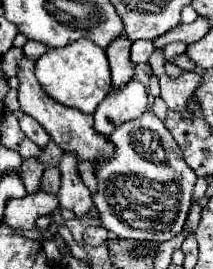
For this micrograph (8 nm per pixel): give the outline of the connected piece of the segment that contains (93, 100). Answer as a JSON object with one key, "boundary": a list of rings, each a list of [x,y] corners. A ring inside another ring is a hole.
{"boundary":[[[80,38],[80,42],[74,42],[72,46],[66,46],[64,50],[50,50],[42,54],[36,60],[34,72],[40,86],[50,98],[54,98],[56,102],[64,106],[76,108],[84,114],[94,114],[98,104],[110,92],[110,68],[108,68],[106,52],[86,38]]]}

